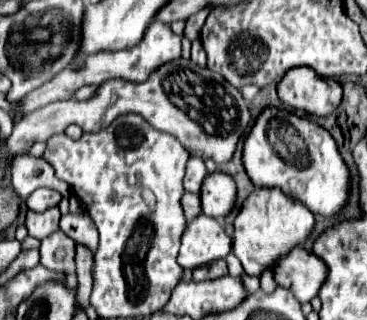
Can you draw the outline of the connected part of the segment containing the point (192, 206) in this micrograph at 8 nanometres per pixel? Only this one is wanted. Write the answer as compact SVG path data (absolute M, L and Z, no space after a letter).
M184 193L182 205L184 205L184 213L186 213L186 219L188 219L188 221L192 221L194 217L198 217L198 215L202 213L202 207L200 207L200 195Z

